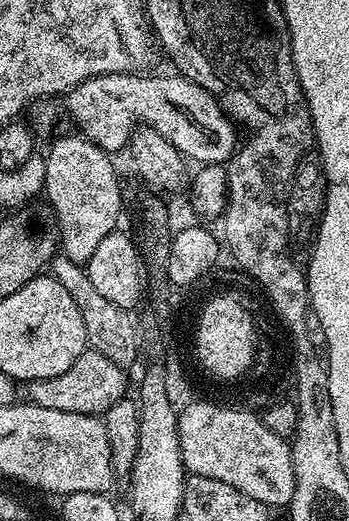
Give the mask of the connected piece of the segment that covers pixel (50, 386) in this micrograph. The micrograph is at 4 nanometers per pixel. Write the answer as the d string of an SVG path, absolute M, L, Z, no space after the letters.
M88 348L81 356L77 356L77 360L73 360L73 368L69 368L69 372L61 372L61 376L35 378L26 383L26 401L30 405L53 408L57 412L102 416L128 393L126 373L128 374L128 371L124 367L114 363L101 351Z

